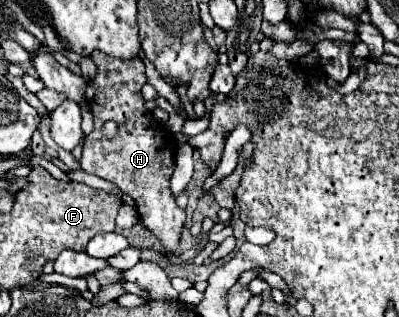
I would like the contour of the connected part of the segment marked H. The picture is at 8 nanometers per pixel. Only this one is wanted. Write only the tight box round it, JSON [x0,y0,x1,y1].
[80,52,186,256]

